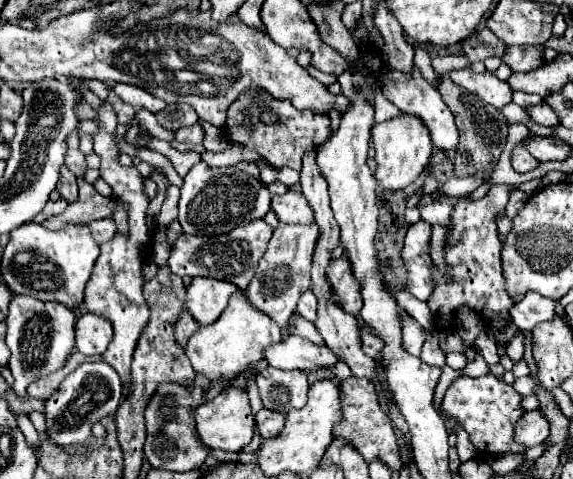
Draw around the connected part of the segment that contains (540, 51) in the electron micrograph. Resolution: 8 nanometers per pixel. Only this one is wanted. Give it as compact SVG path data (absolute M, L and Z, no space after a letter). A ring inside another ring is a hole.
M508 47L504 55L504 63L512 67L512 71L534 71L544 65L544 47Z

